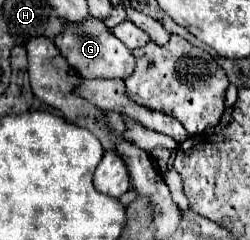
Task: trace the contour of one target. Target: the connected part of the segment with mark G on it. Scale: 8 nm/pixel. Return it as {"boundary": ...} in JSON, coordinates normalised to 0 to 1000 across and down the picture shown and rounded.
{"boundary":[[[360,75],[344,100],[320,100],[320,108],[256,117],[256,133],[216,167],[216,183],[248,217],[248,233],[264,233],[264,258],[304,275],[336,325],[480,325],[480,333],[504,333],[536,300],[528,217],[392,75]]]}

